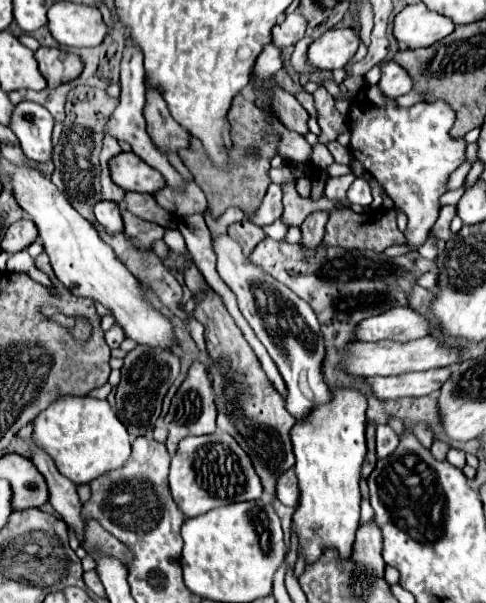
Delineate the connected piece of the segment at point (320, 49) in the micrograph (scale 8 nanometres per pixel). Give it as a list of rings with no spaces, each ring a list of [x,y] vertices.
[[[330,29],[308,47],[308,65],[312,71],[342,69],[358,51],[356,33],[346,29]]]

